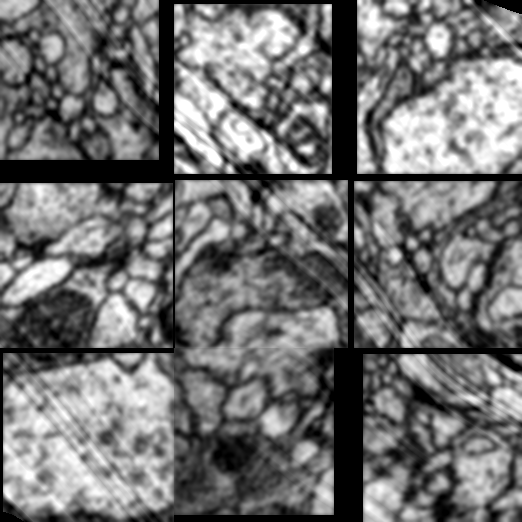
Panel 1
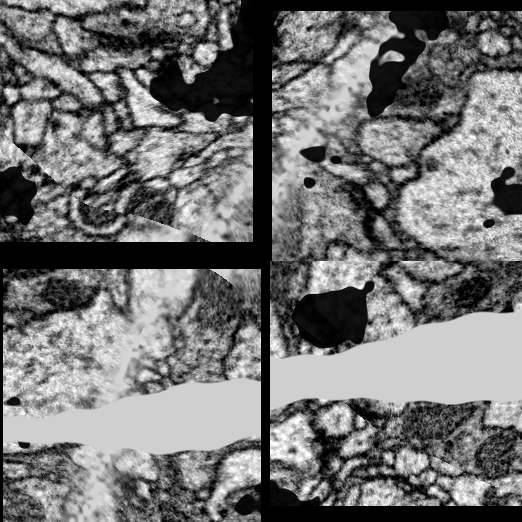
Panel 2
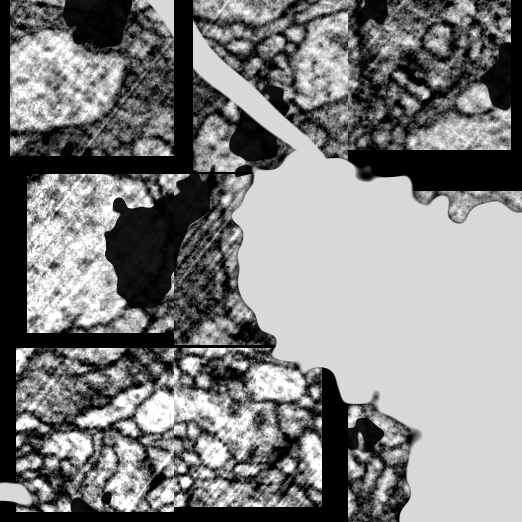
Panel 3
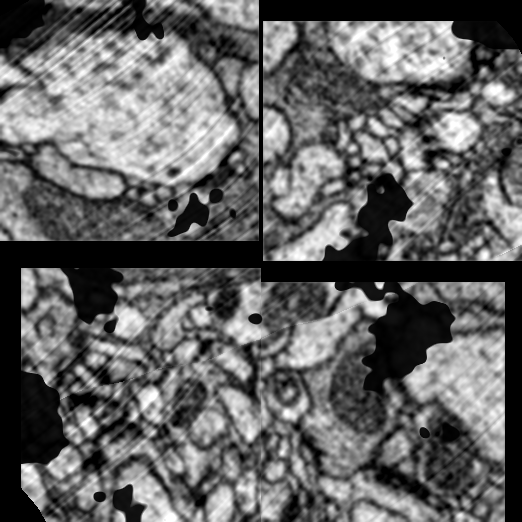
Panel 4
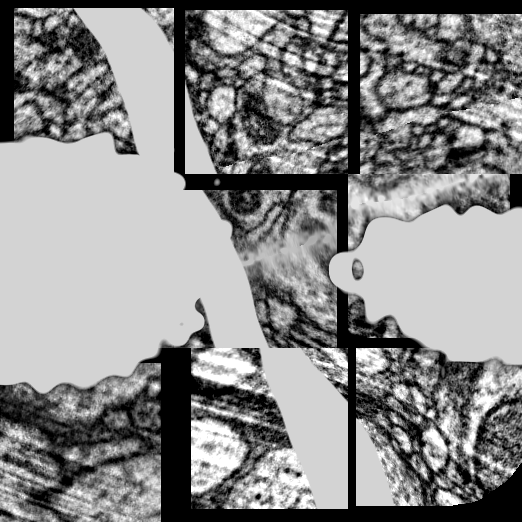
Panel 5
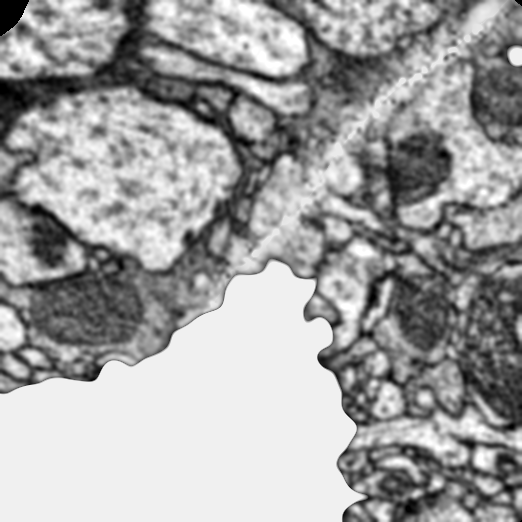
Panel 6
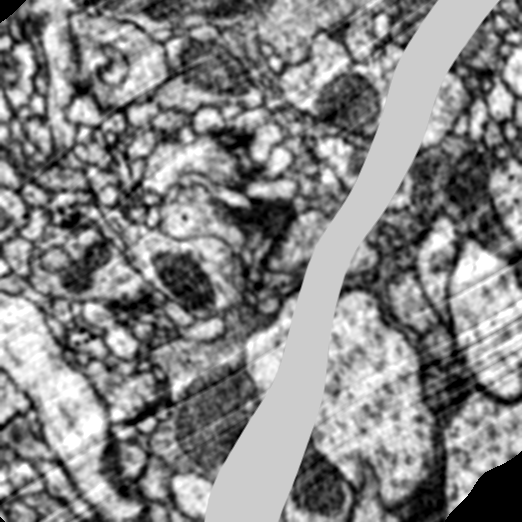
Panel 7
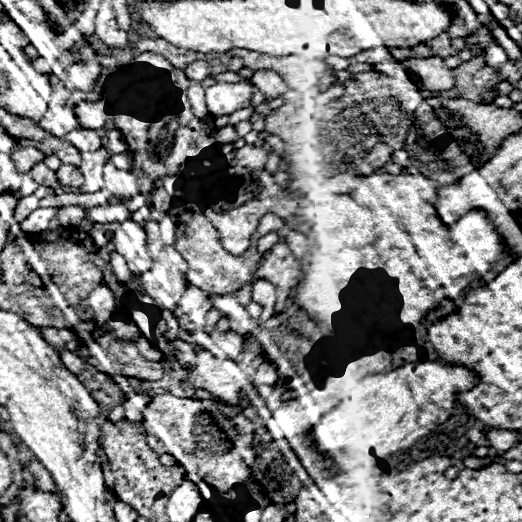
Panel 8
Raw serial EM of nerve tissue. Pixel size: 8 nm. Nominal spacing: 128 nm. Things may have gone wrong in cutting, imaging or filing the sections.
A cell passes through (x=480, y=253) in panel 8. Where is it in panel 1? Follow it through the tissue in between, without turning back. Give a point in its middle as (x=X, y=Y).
(x=100, y=437)

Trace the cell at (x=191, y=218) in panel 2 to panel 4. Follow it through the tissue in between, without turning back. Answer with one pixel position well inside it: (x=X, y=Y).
(x=264, y=369)

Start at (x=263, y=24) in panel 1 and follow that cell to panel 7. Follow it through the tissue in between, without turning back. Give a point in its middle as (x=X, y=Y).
(x=39, y=133)

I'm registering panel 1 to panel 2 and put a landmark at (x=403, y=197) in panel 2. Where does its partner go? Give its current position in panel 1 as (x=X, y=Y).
(x=152, y=361)

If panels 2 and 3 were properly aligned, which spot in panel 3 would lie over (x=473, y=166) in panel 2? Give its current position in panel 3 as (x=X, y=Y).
(x=78, y=289)

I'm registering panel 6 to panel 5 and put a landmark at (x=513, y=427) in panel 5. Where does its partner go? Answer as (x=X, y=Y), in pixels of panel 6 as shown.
(x=502, y=122)

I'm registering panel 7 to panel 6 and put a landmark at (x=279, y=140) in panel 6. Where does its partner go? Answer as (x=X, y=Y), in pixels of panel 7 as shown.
(x=391, y=273)

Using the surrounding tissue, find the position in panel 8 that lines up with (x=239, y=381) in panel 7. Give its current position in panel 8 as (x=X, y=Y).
(x=347, y=166)

